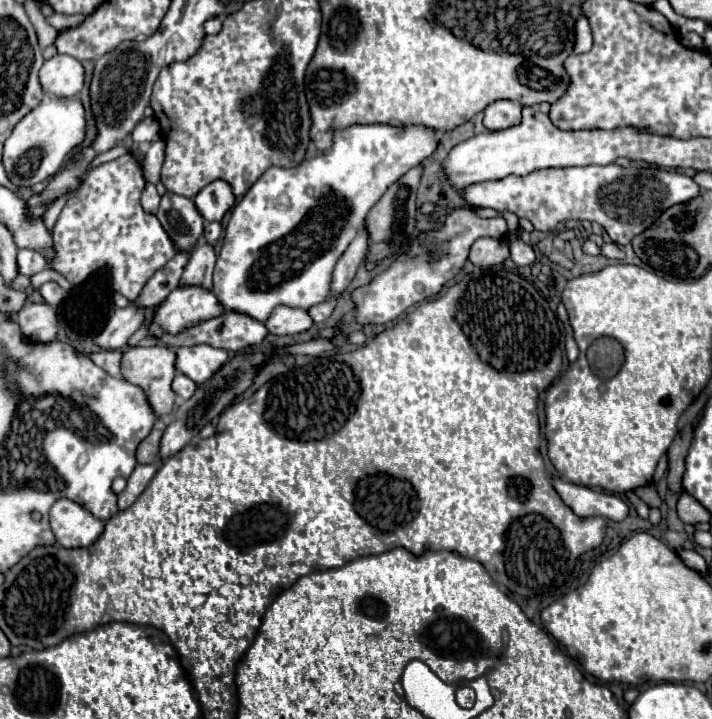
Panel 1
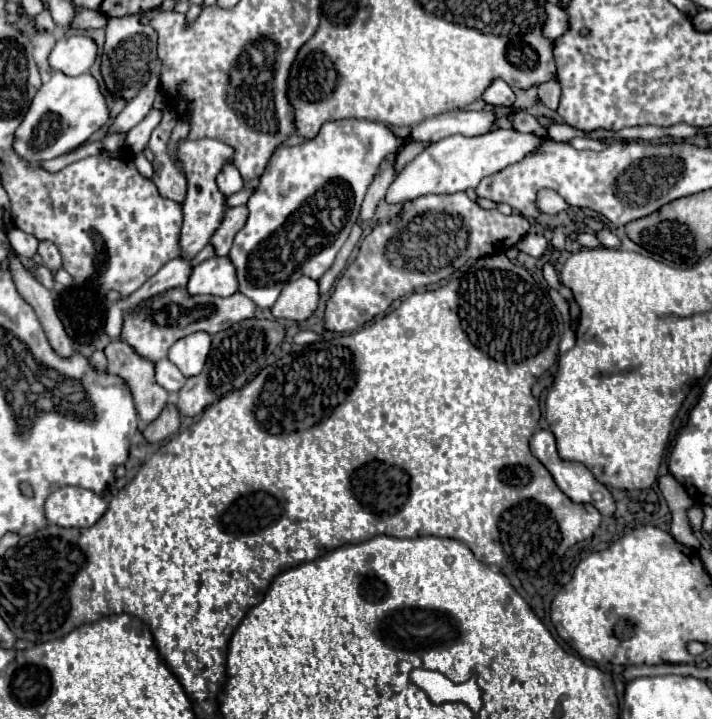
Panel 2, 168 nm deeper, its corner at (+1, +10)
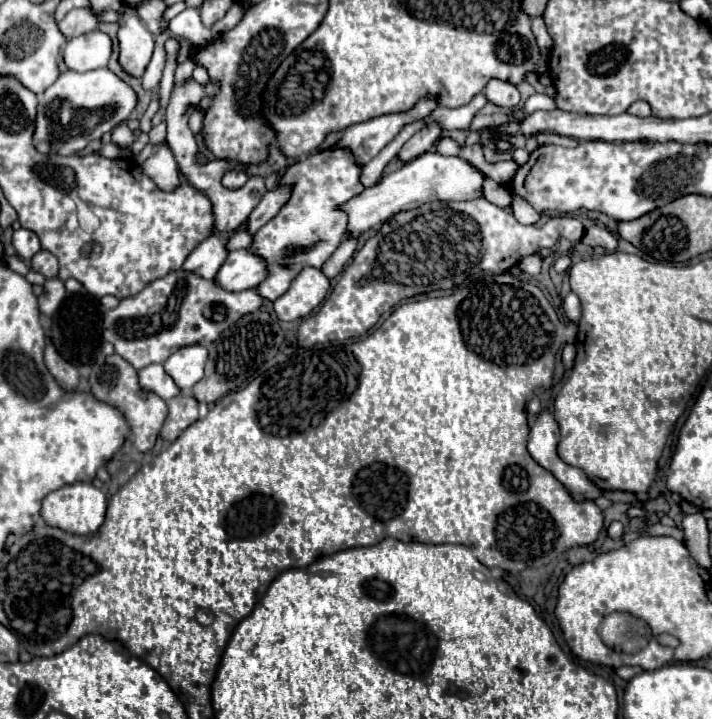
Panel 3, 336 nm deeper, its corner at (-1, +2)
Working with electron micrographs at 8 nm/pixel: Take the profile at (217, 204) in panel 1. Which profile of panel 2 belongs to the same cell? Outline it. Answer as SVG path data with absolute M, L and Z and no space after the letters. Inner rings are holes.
M225 164L223 170L217 176L217 184L219 184L219 190L225 196L231 196L231 194L239 192L243 188L243 178L241 178L237 166L235 164Z

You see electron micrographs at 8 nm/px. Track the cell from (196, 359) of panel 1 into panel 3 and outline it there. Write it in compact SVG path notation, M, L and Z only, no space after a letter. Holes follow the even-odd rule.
M193 344L179 348L173 356L169 356L165 362L165 370L181 390L189 390L193 388L193 384L197 384L197 380L201 380L205 362L207 362L207 348Z

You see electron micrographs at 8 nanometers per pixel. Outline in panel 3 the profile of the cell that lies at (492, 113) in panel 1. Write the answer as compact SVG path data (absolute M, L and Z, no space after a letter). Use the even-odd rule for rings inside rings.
M497 78L489 80L489 84L485 86L485 98L491 104L497 104L497 106L503 106L503 108L511 108L511 106L519 104L517 88L513 84L497 80Z

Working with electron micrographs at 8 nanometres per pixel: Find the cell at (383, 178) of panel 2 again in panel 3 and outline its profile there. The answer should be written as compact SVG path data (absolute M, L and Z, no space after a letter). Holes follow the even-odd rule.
M431 124L431 126L423 128L423 130L419 130L419 132L399 150L399 154L397 154L399 160L401 160L401 162L409 162L409 160L421 156L423 152L431 150L433 144L439 140L439 136L441 136L441 128L439 128L437 124Z

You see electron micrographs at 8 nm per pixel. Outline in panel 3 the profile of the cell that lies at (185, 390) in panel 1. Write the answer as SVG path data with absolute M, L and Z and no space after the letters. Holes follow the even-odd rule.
M149 364L149 366L141 368L139 370L139 384L145 390L155 392L163 400L171 400L173 396L181 394L181 390L177 388L175 380L165 372L163 364Z

